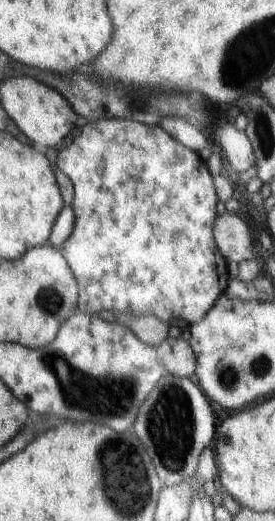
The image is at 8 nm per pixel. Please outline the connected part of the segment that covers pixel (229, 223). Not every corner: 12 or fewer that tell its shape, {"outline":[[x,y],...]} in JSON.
{"outline":[[222,208],[215,243],[237,264],[258,252],[245,220]]}

